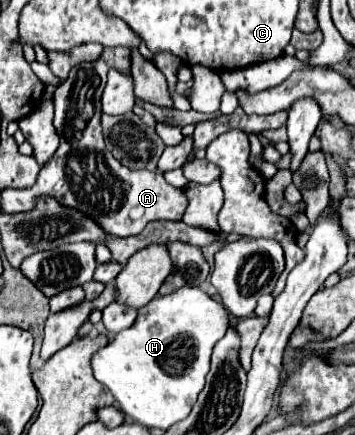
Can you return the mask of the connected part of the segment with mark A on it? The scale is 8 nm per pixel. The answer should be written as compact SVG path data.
M105 48L103 54L87 64L87 68L73 68L65 82L55 90L55 118L53 126L61 138L61 146L49 166L41 168L37 180L37 196L57 198L67 208L75 208L93 218L101 230L111 236L127 238L139 234L153 220L181 220L189 200L181 188L165 182L161 172L129 170L105 148L101 134L101 90L107 82L107 72L115 68L131 74L131 50Z

